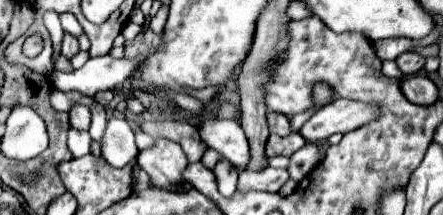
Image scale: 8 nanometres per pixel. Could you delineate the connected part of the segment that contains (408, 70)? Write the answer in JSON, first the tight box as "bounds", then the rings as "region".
{"bounds":[396,53,424,77],"region":[[[402,53],[396,59],[396,63],[398,63],[398,69],[404,73],[404,77],[408,77],[408,75],[418,73],[424,67],[424,57],[420,57],[416,53]]]}

